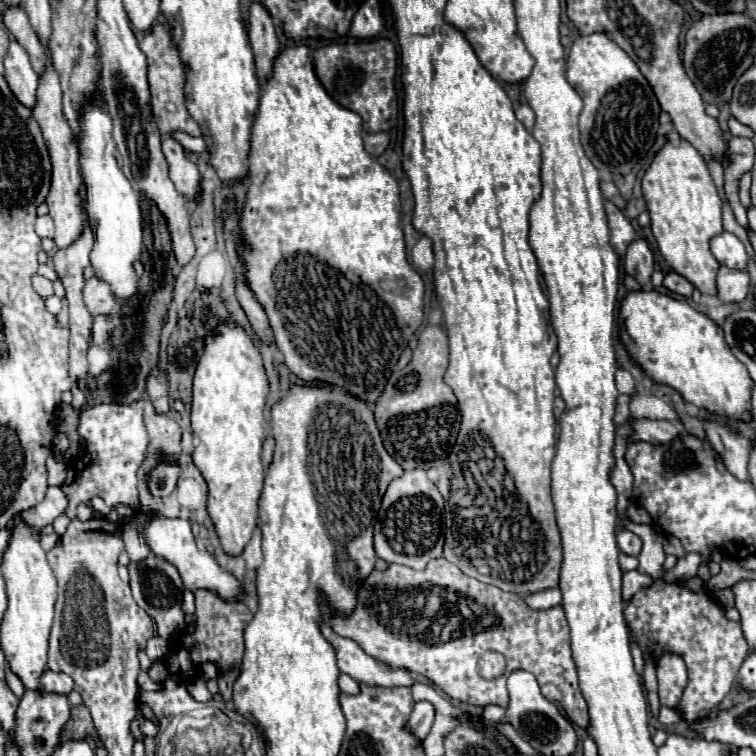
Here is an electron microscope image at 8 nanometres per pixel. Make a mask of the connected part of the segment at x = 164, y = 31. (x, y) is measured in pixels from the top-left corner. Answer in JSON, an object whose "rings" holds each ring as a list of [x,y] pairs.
{"rings":[[[164,24],[152,26],[144,40],[142,40],[142,52],[148,58],[148,82],[152,92],[152,116],[160,128],[162,134],[182,130],[190,136],[202,136],[200,126],[194,122],[194,118],[188,114],[184,104],[184,64],[176,52],[176,46],[172,44],[172,34]]]}

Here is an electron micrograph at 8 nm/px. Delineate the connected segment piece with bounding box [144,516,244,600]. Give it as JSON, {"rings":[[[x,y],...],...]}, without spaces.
{"rings":[[[154,516],[144,528],[144,536],[154,554],[164,556],[168,562],[172,562],[178,568],[178,572],[190,592],[194,592],[198,588],[208,588],[210,592],[220,592],[220,596],[240,596],[240,600],[244,600],[244,590],[240,588],[240,582],[232,574],[224,572],[210,552],[198,550],[188,520]]]}

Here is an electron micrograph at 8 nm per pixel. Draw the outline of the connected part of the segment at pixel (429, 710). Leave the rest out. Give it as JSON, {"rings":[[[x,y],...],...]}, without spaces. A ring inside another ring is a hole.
{"rings":[[[416,702],[412,714],[406,722],[406,730],[410,730],[418,740],[424,740],[434,722],[434,706],[430,702]]]}

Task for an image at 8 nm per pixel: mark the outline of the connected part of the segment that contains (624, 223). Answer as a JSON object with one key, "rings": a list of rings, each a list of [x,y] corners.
{"rings":[[[604,202],[606,206],[606,214],[608,214],[608,226],[610,226],[610,244],[616,250],[618,256],[624,256],[628,244],[634,240],[636,232],[630,224],[630,220],[612,204],[612,202]]]}

